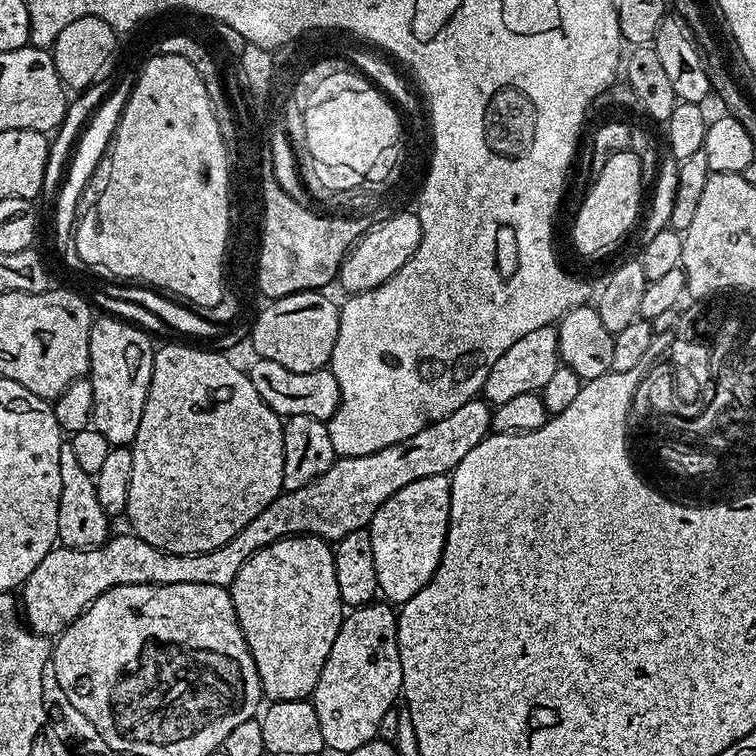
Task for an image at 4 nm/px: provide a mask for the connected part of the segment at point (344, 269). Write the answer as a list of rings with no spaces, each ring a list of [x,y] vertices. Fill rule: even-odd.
[[[393,211],[388,220],[382,221],[381,224],[374,224],[353,244],[342,262],[338,277],[338,284],[345,288],[345,293],[374,292],[391,276],[398,274],[398,270],[402,270],[402,266],[406,266],[406,262],[412,257],[414,250],[418,250],[418,246],[422,242],[420,218],[415,211],[405,211]]]

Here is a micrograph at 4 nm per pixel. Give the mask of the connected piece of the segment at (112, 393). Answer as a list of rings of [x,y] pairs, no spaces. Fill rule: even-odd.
[[[97,315],[93,319],[88,367],[94,400],[91,427],[96,428],[108,444],[128,446],[138,434],[138,422],[142,422],[146,394],[150,390],[153,355],[154,343],[142,329],[112,316]]]

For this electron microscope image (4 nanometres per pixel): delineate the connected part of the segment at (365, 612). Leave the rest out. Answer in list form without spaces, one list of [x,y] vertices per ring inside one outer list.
[[[387,602],[363,604],[345,615],[310,697],[322,726],[325,749],[347,754],[379,737],[382,717],[402,692],[397,615],[397,609]]]

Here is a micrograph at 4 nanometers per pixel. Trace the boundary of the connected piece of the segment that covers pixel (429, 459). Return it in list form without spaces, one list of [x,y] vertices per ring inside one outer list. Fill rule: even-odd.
[[[477,398],[458,406],[458,410],[454,410],[454,414],[446,414],[446,418],[433,420],[422,430],[418,430],[418,434],[414,434],[394,446],[386,446],[386,450],[378,450],[374,454],[362,454],[361,456],[341,456],[332,463],[330,470],[326,470],[326,474],[314,478],[314,482],[310,482],[310,486],[302,486],[302,490],[293,492],[281,492],[280,497],[274,502],[270,502],[270,506],[266,506],[266,510],[262,510],[262,514],[258,514],[258,518],[254,518],[254,522],[250,522],[250,526],[238,530],[238,534],[234,534],[234,538],[230,538],[230,542],[226,542],[226,546],[218,546],[218,550],[210,550],[206,554],[182,554],[181,556],[170,554],[150,546],[150,542],[142,542],[142,538],[131,534],[113,535],[96,548],[57,546],[46,554],[46,558],[42,558],[42,562],[38,562],[38,566],[34,566],[34,570],[24,581],[22,585],[22,593],[24,592],[22,615],[33,632],[39,636],[55,638],[66,630],[66,626],[70,626],[70,622],[74,622],[91,606],[94,598],[106,594],[106,590],[110,590],[114,586],[194,582],[202,586],[228,588],[234,582],[234,578],[238,578],[238,570],[242,570],[242,566],[253,554],[274,542],[286,539],[287,536],[318,536],[321,540],[329,542],[346,538],[346,534],[354,534],[354,530],[367,528],[371,524],[374,514],[382,506],[382,502],[386,502],[386,498],[398,494],[398,490],[402,490],[402,486],[410,486],[410,482],[418,482],[418,478],[434,478],[451,474],[458,466],[458,462],[462,462],[462,458],[466,458],[466,454],[470,454],[470,450],[474,450],[474,446],[478,446],[478,442],[482,442],[490,435],[492,414],[493,409],[483,399]]]

